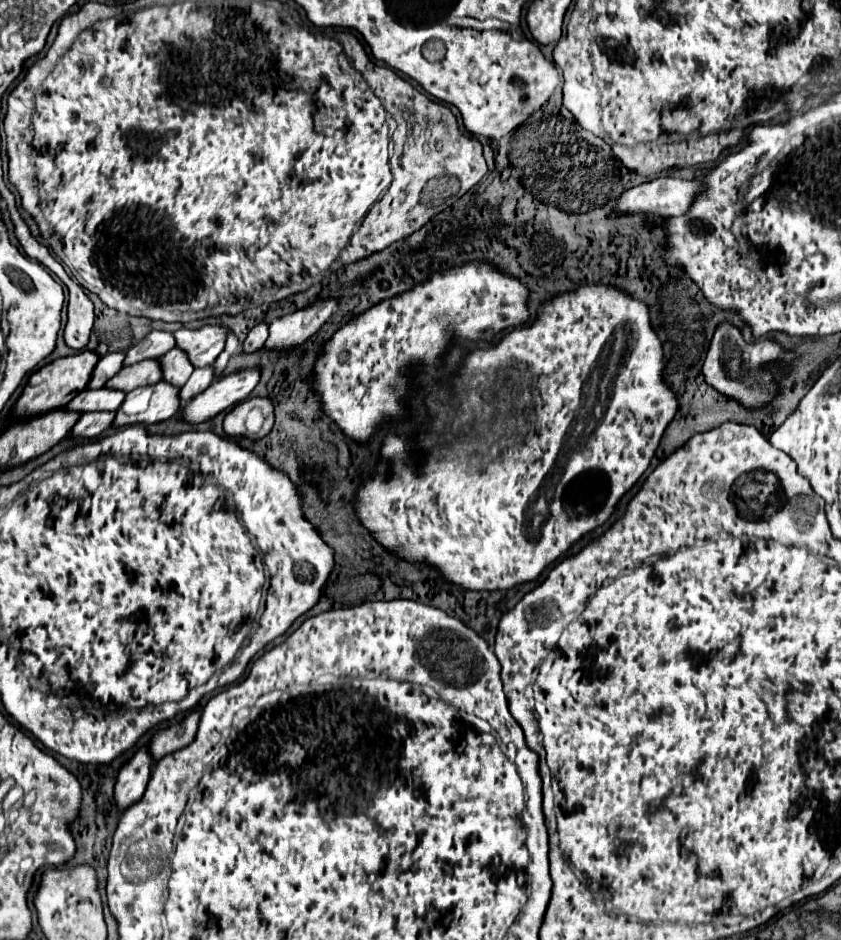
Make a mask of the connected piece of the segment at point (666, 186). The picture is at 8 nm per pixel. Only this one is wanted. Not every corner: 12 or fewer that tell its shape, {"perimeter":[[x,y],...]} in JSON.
{"perimeter":[[656,177],[624,191],[624,213],[688,213],[698,181]]}

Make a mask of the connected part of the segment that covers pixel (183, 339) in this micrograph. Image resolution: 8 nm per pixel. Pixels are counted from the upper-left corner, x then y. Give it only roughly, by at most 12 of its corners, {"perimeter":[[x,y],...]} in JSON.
{"perimeter":[[224,327],[178,329],[176,347],[194,367],[208,367],[224,349]]}

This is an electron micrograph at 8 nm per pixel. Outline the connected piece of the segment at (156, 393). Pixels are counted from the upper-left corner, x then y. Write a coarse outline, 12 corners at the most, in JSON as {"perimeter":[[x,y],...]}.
{"perimeter":[[160,381],[144,413],[116,411],[112,427],[154,425],[180,409],[178,387]]}

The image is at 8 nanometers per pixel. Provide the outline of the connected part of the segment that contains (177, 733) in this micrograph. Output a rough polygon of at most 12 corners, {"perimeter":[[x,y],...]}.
{"perimeter":[[200,713],[156,731],[150,743],[154,761],[190,745]]}

